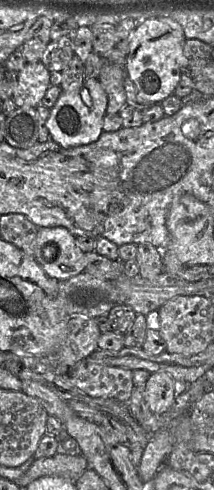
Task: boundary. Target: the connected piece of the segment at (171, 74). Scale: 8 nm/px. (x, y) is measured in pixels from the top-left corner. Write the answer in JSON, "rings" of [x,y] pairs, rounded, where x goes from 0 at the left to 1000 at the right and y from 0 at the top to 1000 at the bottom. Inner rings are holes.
{"rings":[[[710,35],[640,49],[607,76],[589,155],[631,173],[645,196],[687,210],[752,212],[808,194],[850,149],[874,145],[855,110],[864,80],[846,51],[790,37]]]}

